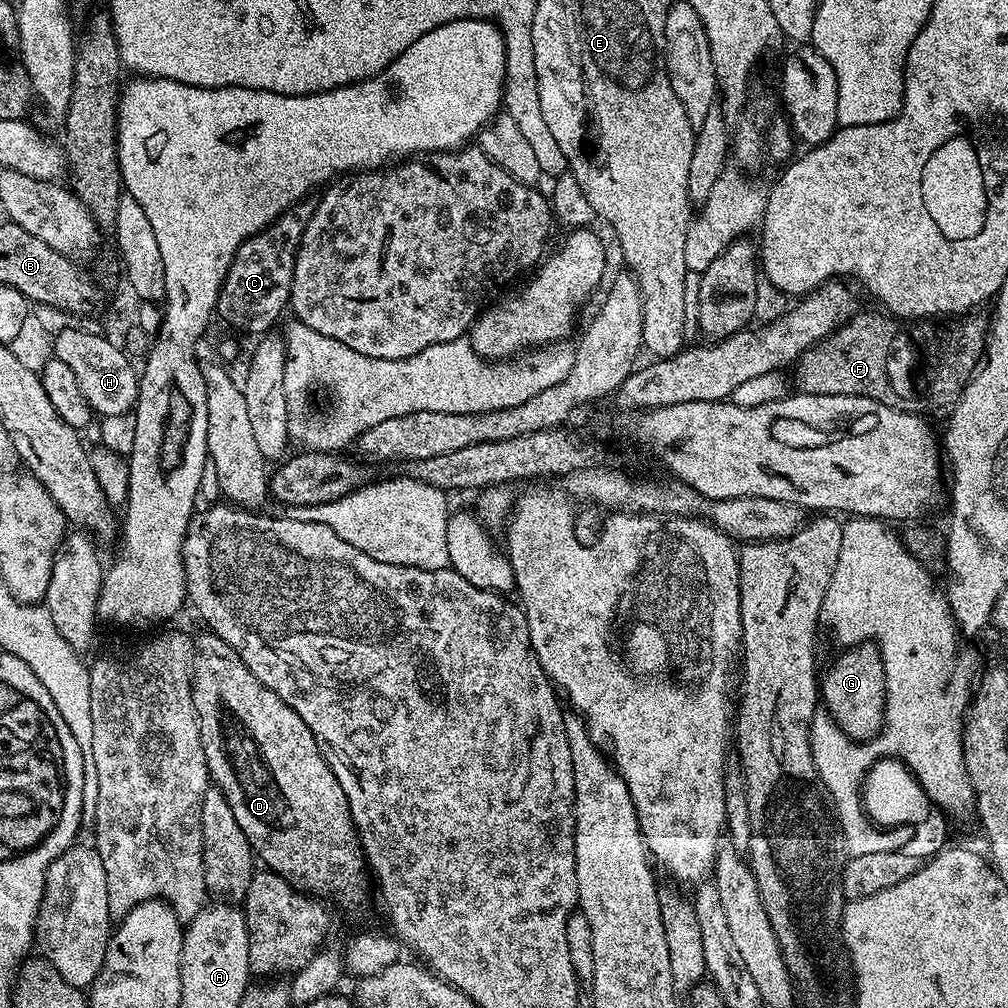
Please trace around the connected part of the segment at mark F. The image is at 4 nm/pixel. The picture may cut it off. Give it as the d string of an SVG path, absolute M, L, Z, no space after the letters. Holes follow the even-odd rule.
M857 311L852 319L829 334L825 340L806 349L794 365L797 384L795 387L806 394L874 398L874 402L882 402L882 406L890 406L903 412L929 414L928 412L940 412L943 408L944 411L951 410L962 398L965 386L982 363L988 342L989 317L964 314L953 319L949 328L928 328L923 332L920 329L923 327L909 327L897 317L876 311ZM924 336L928 339L928 361L925 364L924 356L920 353L920 343L923 342Z

